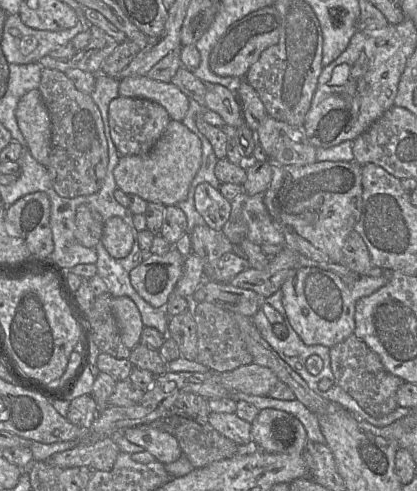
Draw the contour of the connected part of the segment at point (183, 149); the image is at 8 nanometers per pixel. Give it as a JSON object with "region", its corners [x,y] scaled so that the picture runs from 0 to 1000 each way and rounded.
{"region":[[[412,244],[393,271],[350,314],[290,318],[273,344],[281,381],[302,395],[326,395],[353,411],[381,411],[396,420],[441,409],[453,381],[482,336],[484,289],[436,248]]]}

